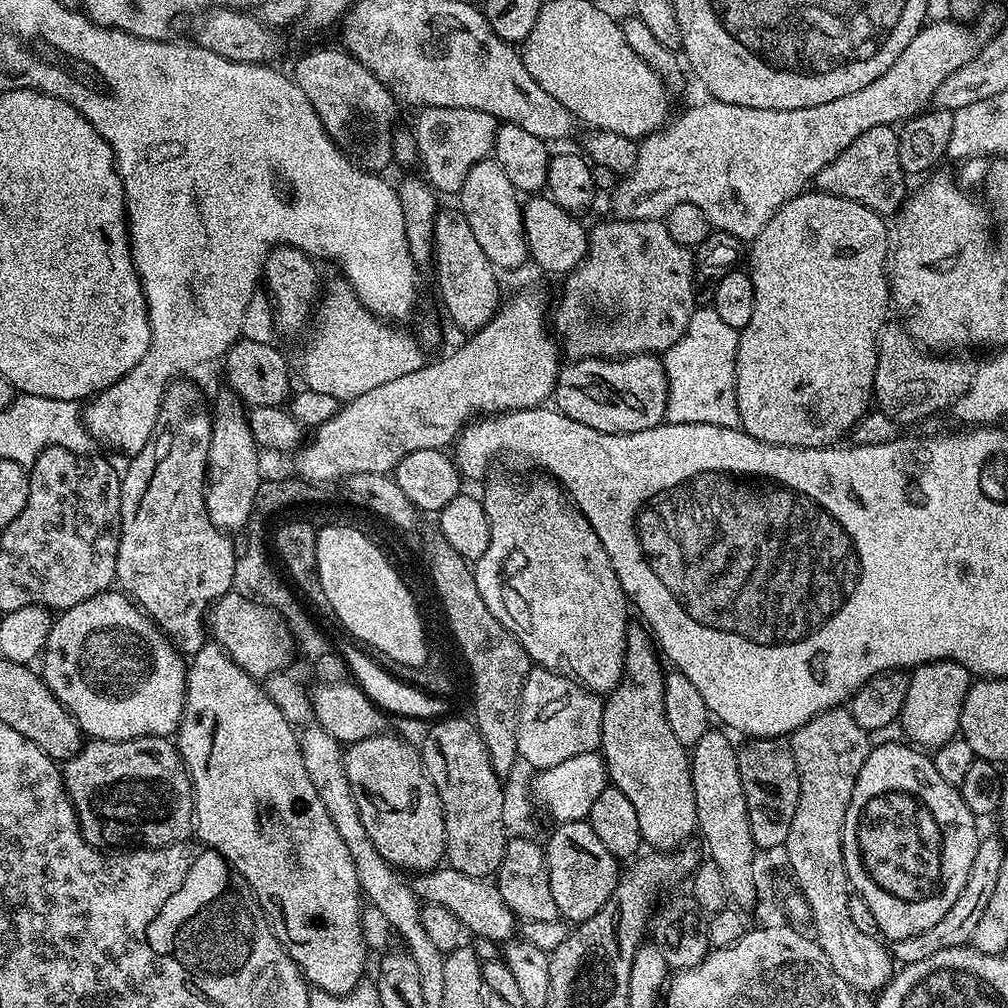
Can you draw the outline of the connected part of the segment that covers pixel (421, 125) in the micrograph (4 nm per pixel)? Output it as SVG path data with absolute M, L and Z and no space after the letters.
M426 108L419 116L414 139L419 163L424 163L423 175L437 193L459 193L469 170L492 156L498 122L482 110L465 108Z

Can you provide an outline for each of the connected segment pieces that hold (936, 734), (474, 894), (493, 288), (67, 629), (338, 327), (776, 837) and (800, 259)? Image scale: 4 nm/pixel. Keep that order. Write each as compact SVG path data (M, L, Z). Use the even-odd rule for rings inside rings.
M935 660L911 669L905 701L902 702L898 719L905 737L924 750L935 750L943 744L953 743L960 730L964 699L973 683L974 677L966 670L966 666L953 660Z
M441 866L430 872L413 875L410 880L414 895L424 904L446 906L454 918L460 920L461 929L473 932L484 940L500 940L507 942L517 935L518 921L516 916L502 902L502 894L491 879L471 877L469 874L459 873L458 870Z
M441 207L436 213L434 238L432 239L434 265L436 264L436 284L440 287L440 300L448 311L448 316L464 331L476 332L492 321L492 315L502 303L500 284L496 281L497 269L493 268L490 258L478 246L470 222L466 222L459 207Z
M123 591L100 592L78 606L63 609L53 619L43 660L42 675L48 689L75 718L85 737L168 738L180 727L188 685L185 657Z
M347 286L325 296L323 293L314 312L315 324L312 341L305 346L300 360L300 372L307 387L318 390L318 394L330 394L335 400L347 402L358 398L358 394L366 394L385 382L394 382L394 378L414 374L414 370L423 368L426 363L425 349L413 337L412 341L395 332L391 323L368 311Z
M771 736L748 738L743 742L744 745L742 743L739 745L736 761L738 774L742 778L742 790L746 794L746 810L750 814L750 834L754 834L757 849L783 849L786 838L790 834L790 826L794 822L794 810L798 810L798 794L800 793L798 766L794 762L792 745L787 739Z
M805 190L799 196L790 198L790 202L786 202L786 206L782 206L774 214L774 218L770 218L770 222L766 222L766 226L762 226L762 234L758 234L750 242L749 250L746 252L746 271L752 277L752 285L754 286L754 314L750 314L750 322L746 322L746 326L739 329L739 340L737 342L736 350L736 400L737 412L740 415L739 427L746 433L747 436L753 436L756 440L761 440L767 444L778 444L782 448L827 448L835 445L843 436L847 437L852 429L856 427L863 416L869 411L870 405L874 400L874 393L872 387L874 386L874 374L876 373L876 339L878 338L878 330L876 324L880 324L880 315L884 312L884 278L887 275L886 265L890 260L890 228L886 225L885 217L880 213L870 210L866 206L862 206L858 202L854 202L850 198L842 198L835 196L829 192L822 192L819 190Z

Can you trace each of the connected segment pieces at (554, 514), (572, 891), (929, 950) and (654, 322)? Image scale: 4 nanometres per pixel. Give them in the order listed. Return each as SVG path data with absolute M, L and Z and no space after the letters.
M547 475L529 476L529 480L489 479L488 489L482 492L490 522L490 546L486 546L482 558L474 561L478 594L482 594L490 614L520 641L533 665L571 674L590 692L610 693L616 689L624 669L630 601L618 582L618 574L614 574L602 538L594 534L594 526L586 522L568 493Z
M575 820L553 827L552 837L546 843L548 869L550 870L550 890L561 917L573 925L586 922L606 906L610 894L614 894L616 881L622 875L617 857L602 846L598 834L588 825L587 820Z
M993 836L981 839L962 894L946 912L945 917L937 925L923 931L922 934L915 935L914 938L895 940L891 943L890 951L897 963L905 965L920 962L923 958L930 958L932 954L940 950L965 947L971 941L974 929L978 926L979 919L982 918L982 911L986 910L986 905L990 902L991 895L994 894L1002 858L1006 855L1006 848L1002 844L1004 842L999 837Z
M611 219L590 228L584 260L563 277L564 289L556 304L554 332L569 361L663 354L682 338L692 312L698 307L693 253L670 238L664 223L659 220Z

